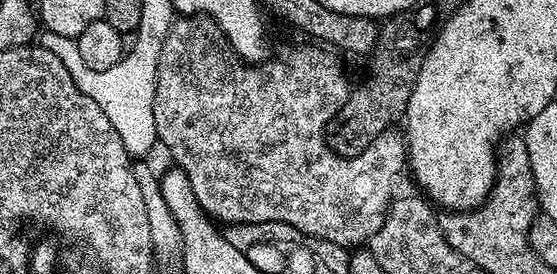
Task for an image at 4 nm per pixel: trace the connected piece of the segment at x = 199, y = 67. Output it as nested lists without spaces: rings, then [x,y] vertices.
[[[203,16],[177,17],[162,44],[158,76],[152,87],[159,145],[165,146],[176,161],[173,163],[186,172],[198,204],[220,224],[281,221],[345,248],[368,244],[382,228],[397,193],[396,181],[403,170],[405,173],[405,135],[391,129],[378,135],[366,152],[353,158],[338,156],[326,144],[324,133],[338,108],[346,104],[350,85],[339,60],[332,55],[335,53],[316,44],[292,46],[276,59],[256,65],[236,64],[240,66],[228,74],[220,63],[222,42],[217,34],[215,22]]]

